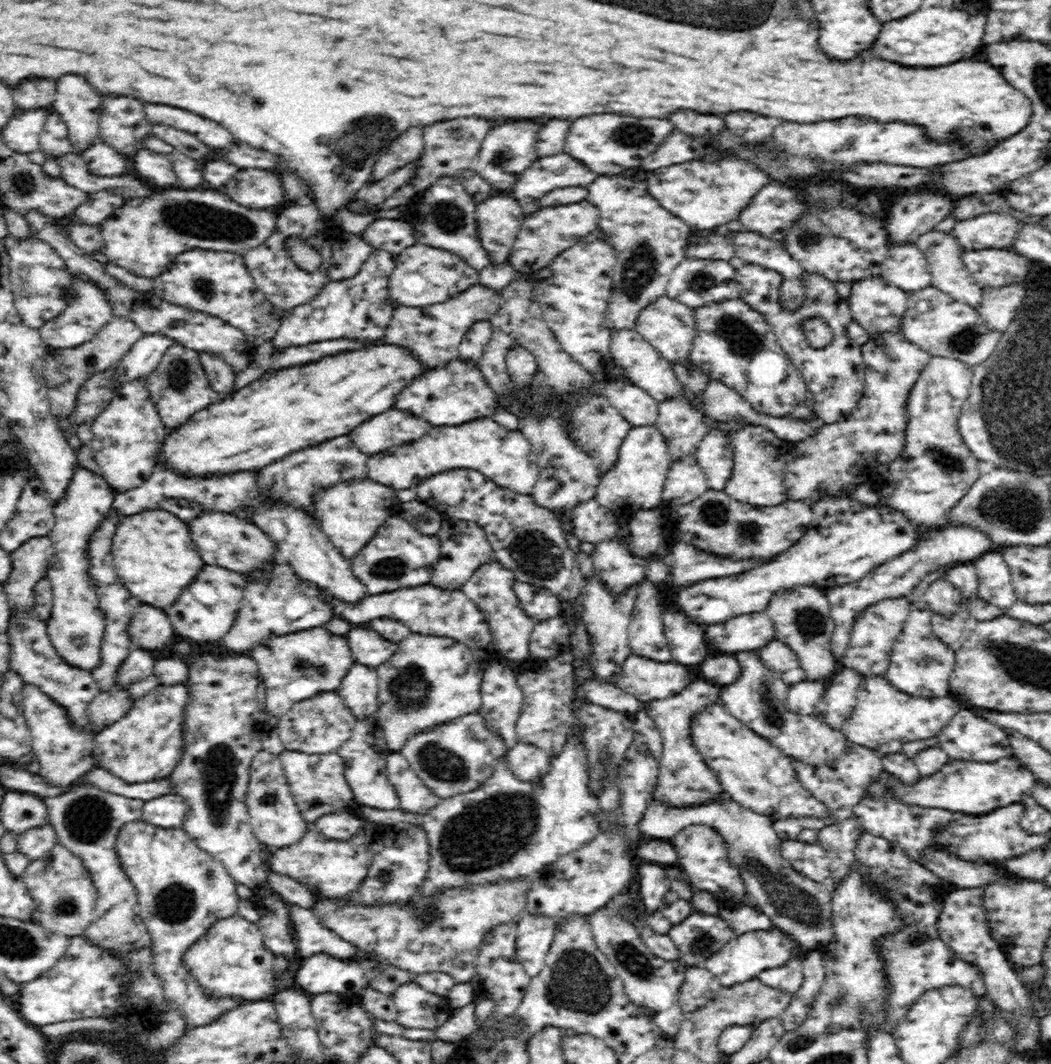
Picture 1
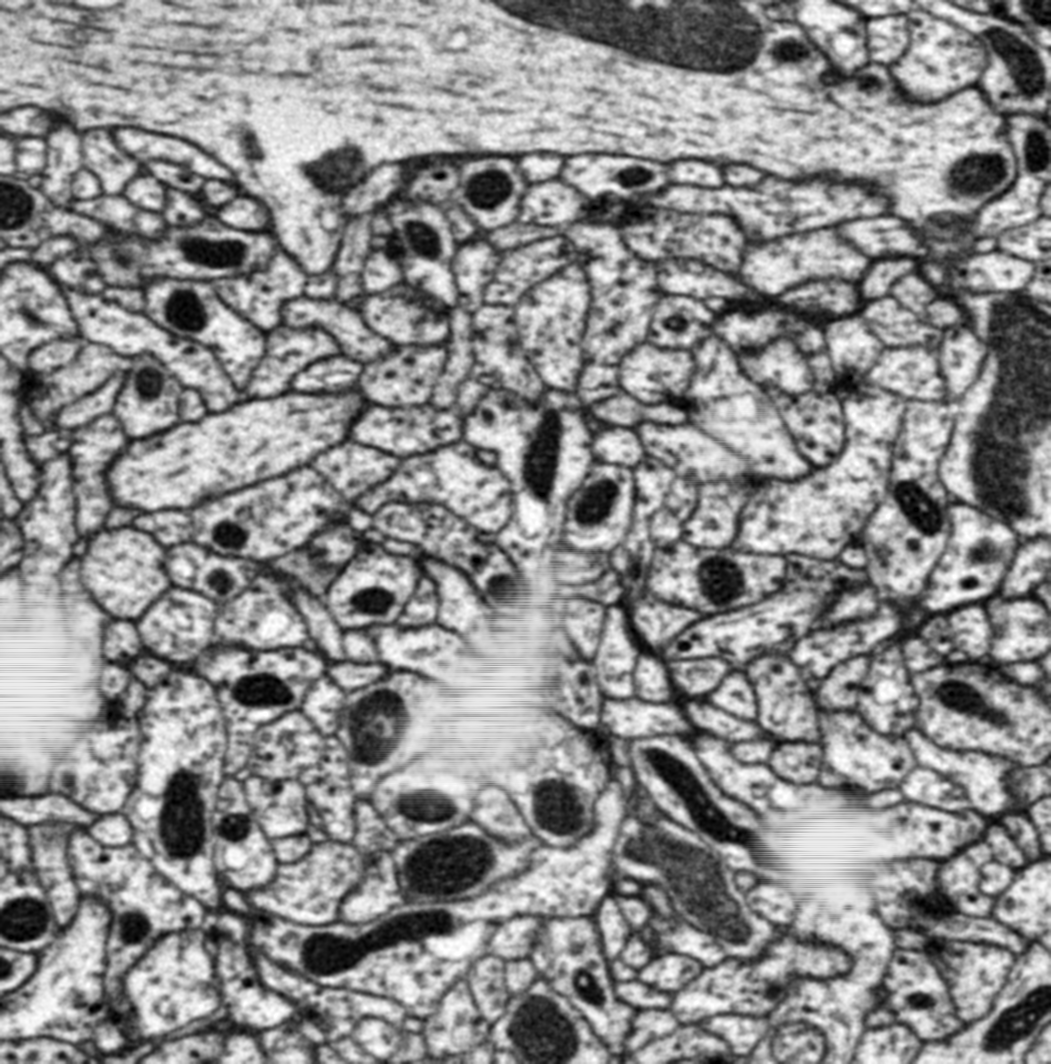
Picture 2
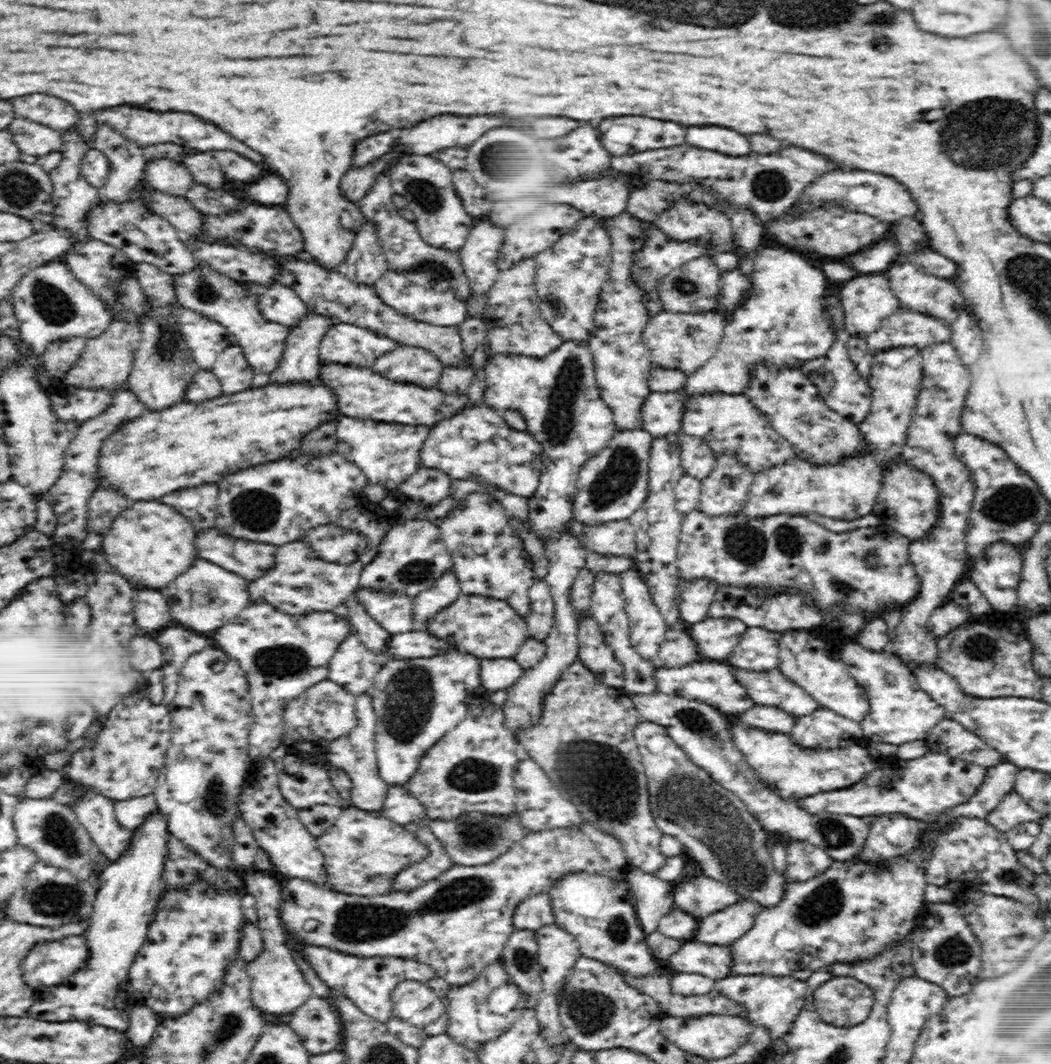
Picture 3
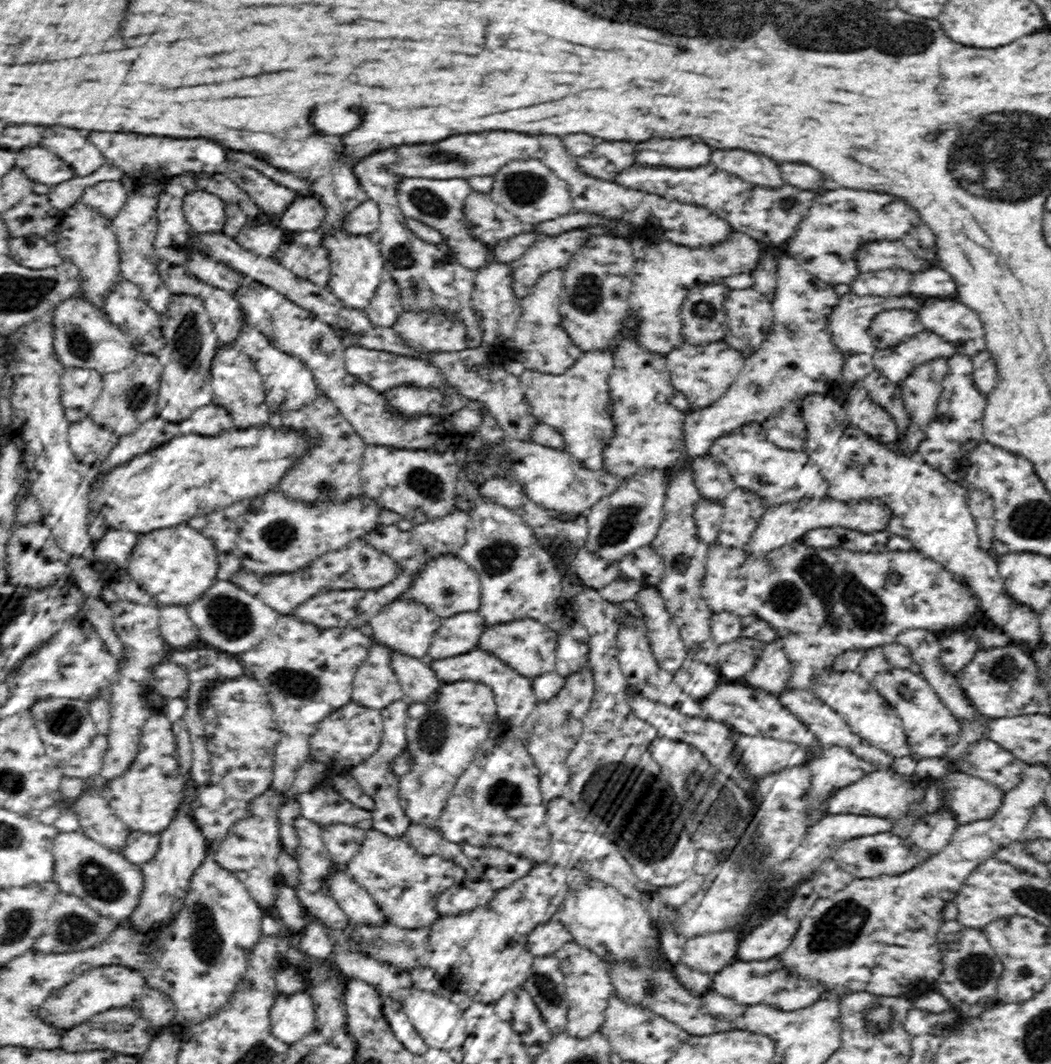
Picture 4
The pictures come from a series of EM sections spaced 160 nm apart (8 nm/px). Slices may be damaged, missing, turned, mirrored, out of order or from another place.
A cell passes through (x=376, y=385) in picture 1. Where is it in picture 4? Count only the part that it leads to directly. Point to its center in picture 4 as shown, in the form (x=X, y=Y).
(x=195, y=476)

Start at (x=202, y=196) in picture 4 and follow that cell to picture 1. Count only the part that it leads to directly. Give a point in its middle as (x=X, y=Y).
(x=148, y=165)

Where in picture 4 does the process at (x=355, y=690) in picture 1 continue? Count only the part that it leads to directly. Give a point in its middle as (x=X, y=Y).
(x=376, y=684)

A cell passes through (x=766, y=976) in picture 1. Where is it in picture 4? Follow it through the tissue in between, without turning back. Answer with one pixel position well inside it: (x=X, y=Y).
(x=805, y=1040)

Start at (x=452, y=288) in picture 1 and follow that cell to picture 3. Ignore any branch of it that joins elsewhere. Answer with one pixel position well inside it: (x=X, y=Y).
(x=413, y=293)

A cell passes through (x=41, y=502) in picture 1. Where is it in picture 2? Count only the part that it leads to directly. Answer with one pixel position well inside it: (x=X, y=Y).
(x=6, y=552)

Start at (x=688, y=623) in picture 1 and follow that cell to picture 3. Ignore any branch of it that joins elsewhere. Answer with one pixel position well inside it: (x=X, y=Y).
(x=678, y=649)

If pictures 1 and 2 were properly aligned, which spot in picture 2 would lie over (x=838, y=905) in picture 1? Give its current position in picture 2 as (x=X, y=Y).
(x=799, y=948)

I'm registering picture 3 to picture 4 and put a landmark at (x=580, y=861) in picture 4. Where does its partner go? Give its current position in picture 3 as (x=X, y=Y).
(x=551, y=839)

